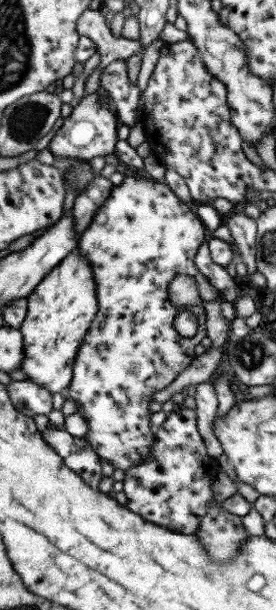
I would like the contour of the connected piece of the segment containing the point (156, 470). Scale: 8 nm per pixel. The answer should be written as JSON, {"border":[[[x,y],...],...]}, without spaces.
{"border":[[[177,405],[167,414],[160,430],[154,435],[149,455],[138,466],[125,471],[125,507],[139,514],[146,522],[182,531],[184,534],[195,534],[200,519],[207,513],[206,504],[213,498],[217,463],[208,454],[203,436],[198,431],[195,410]]]}

